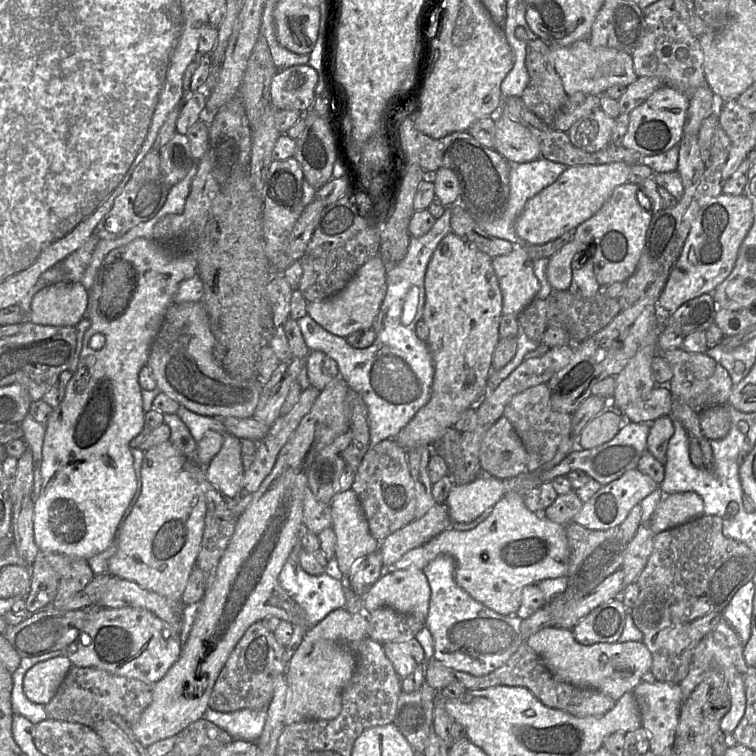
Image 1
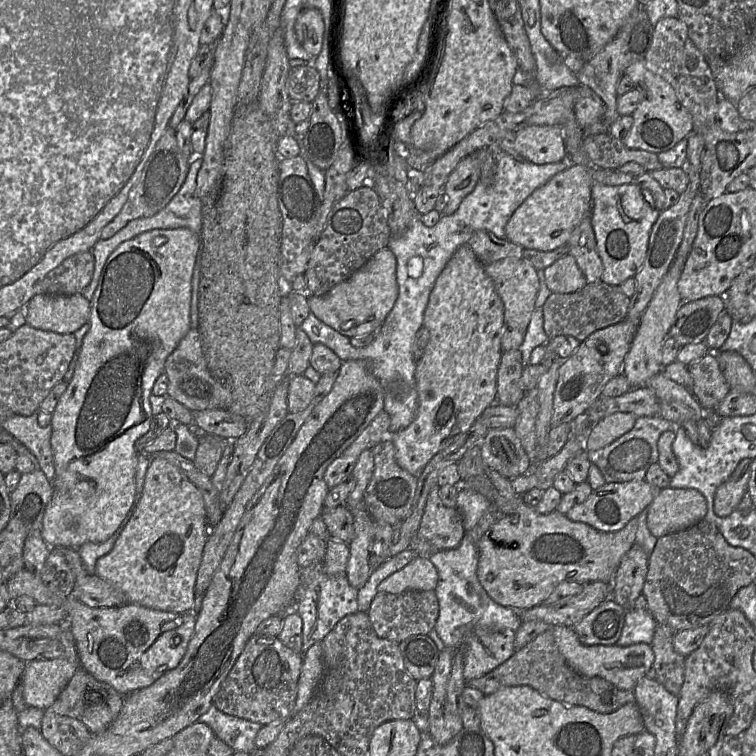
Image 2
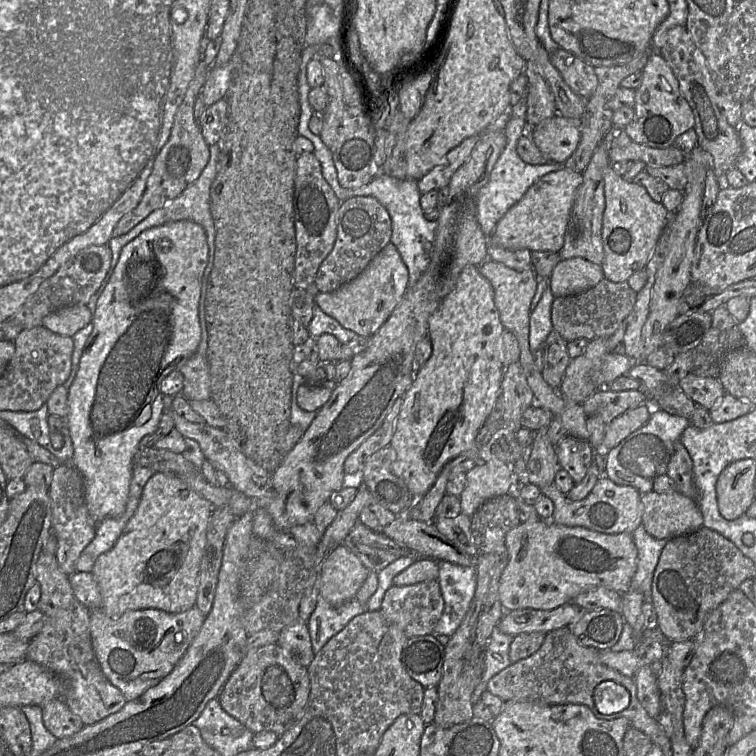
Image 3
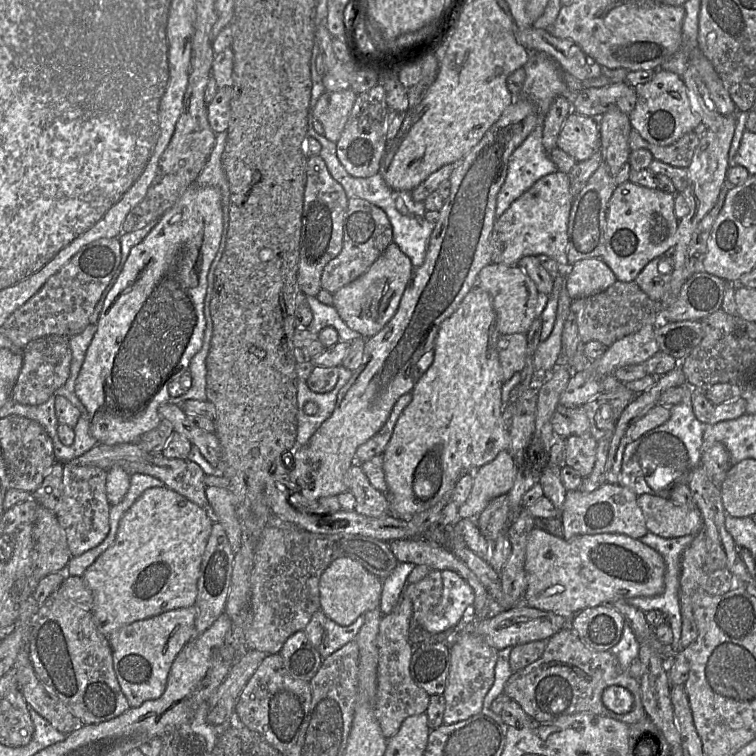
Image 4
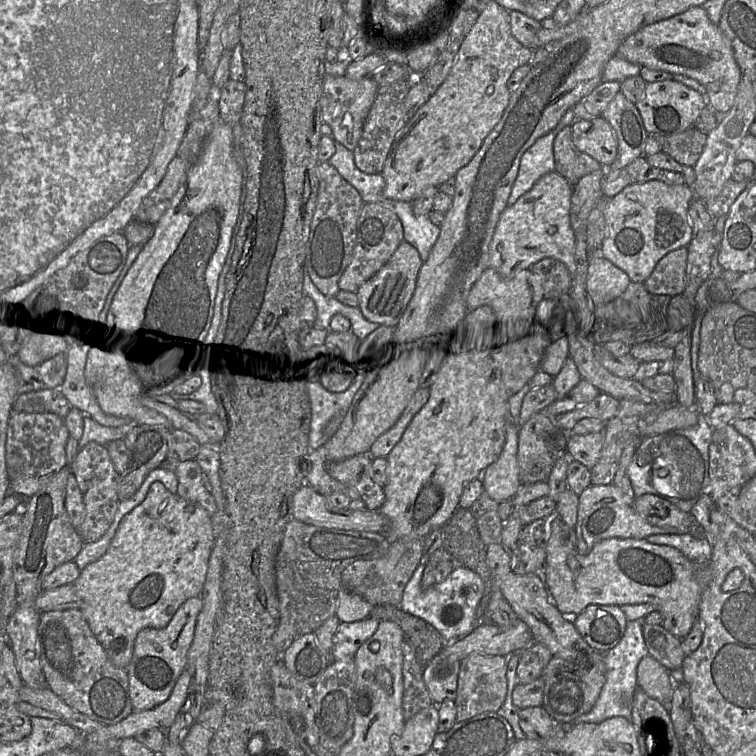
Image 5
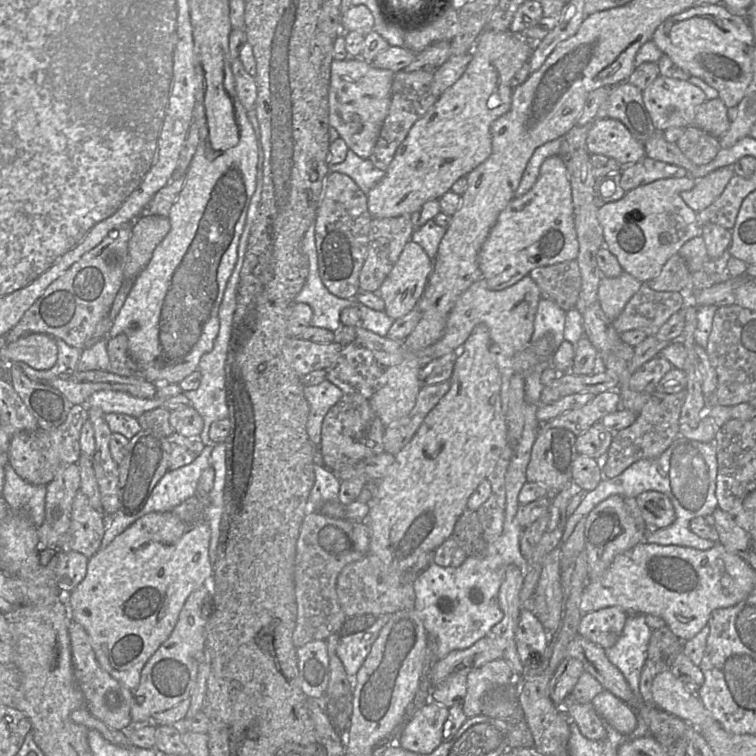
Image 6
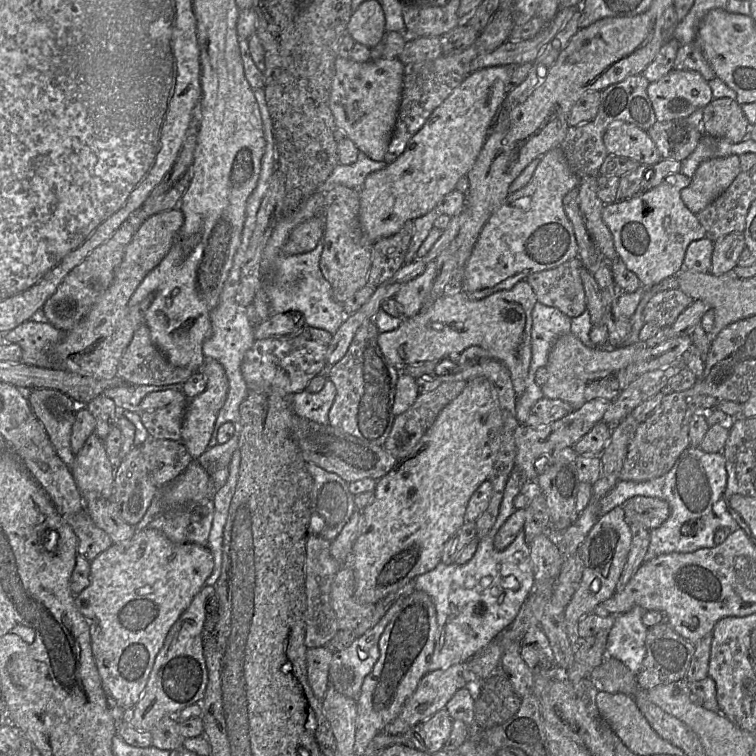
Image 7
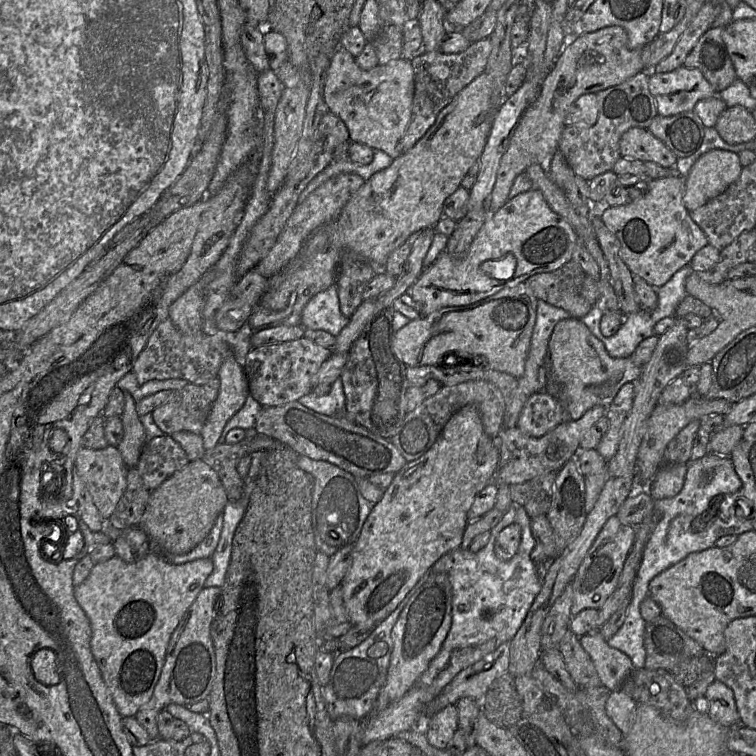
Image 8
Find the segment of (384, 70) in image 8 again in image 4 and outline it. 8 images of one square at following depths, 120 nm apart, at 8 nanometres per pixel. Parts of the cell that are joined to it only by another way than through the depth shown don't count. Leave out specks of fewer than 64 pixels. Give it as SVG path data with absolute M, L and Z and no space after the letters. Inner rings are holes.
M349 89L327 92L319 98L312 114L324 127L324 135L331 141L337 142L348 120L350 111L356 101L357 94Z

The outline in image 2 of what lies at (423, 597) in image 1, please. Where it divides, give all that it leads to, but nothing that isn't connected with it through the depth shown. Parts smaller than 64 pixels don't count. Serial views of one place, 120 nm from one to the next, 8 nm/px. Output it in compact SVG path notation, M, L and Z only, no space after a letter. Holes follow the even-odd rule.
M417 556L402 569L392 573L378 586L378 592L393 594L408 590L435 590L438 571L429 557Z

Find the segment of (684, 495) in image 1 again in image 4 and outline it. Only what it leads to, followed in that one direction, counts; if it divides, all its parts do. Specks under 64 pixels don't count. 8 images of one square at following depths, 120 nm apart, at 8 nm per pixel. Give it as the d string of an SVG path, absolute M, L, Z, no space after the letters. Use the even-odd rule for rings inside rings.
M642 494L637 503L649 532L664 538L696 535L703 531L698 509L691 510L673 503L667 498Z

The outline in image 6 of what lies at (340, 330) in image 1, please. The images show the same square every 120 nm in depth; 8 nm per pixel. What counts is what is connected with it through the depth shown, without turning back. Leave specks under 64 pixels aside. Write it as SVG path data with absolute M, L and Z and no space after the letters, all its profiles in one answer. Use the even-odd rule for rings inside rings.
M409 240L377 291L385 302L384 312L394 320L408 314L422 297L431 271L430 257Z

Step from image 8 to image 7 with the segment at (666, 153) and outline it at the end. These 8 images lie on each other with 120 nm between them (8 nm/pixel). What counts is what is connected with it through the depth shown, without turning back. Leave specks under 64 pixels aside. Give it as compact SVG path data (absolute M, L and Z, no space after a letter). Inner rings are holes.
M628 122L611 123L603 141L610 155L628 157L640 164L655 164L663 159L648 131Z

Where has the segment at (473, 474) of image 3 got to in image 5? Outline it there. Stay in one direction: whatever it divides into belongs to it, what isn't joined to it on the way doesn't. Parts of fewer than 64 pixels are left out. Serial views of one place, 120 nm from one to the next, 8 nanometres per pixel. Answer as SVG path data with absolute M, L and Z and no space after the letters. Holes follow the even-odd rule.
M508 412L508 420L506 423L506 441L503 447L503 450L498 457L498 459L490 464L482 473L481 475L481 480L483 483L483 489L485 493L487 493L492 499L497 501L498 503L506 500L512 500L513 497L516 495L521 482L519 479L519 465L518 465L518 460L517 460L517 452L518 452L518 431L519 427L518 425L509 418L509 412Z

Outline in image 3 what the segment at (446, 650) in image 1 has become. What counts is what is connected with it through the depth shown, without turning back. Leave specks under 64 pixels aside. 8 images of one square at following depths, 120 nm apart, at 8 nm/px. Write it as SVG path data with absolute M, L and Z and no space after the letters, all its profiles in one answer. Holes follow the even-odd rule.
M436 560L438 582L444 600L444 611L433 634L453 636L466 616L477 587L476 566L461 566ZM495 627L483 651L484 672L482 681L489 681L494 675L511 664L510 646L513 636L505 634Z

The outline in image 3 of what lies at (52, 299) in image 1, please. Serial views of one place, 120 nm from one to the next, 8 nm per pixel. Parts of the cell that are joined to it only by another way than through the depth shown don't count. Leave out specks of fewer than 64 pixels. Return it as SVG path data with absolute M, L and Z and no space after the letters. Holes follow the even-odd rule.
M85 304L62 307L44 317L42 326L53 333L73 337L92 321L93 313Z

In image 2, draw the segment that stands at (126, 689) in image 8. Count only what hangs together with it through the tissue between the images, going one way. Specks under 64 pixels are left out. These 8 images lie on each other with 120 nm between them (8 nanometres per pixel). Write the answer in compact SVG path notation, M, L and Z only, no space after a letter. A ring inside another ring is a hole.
M153 457L150 460L145 480L142 495L136 504L134 511L130 515L122 527L119 536L114 544L114 547L109 553L100 557L96 562L95 573L101 578L105 579L113 586L118 588L126 597L127 603L135 603L145 607L166 611L185 613L193 612L195 602L195 583L197 578L197 571L199 569L204 546L209 534L209 528L206 518L206 510L203 496L199 489L173 464L163 458Z

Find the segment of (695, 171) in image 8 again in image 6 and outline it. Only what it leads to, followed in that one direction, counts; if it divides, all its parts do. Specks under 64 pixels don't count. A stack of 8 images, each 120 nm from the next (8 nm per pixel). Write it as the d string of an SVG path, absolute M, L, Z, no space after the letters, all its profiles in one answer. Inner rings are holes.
M733 165L713 170L696 180L694 188L682 192L681 197L691 209L700 212L710 206L723 193L734 175Z

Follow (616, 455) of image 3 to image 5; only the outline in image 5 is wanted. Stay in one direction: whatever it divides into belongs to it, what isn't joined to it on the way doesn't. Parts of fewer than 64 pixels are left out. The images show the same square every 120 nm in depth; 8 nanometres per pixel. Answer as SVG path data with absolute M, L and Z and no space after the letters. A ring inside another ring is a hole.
M699 413L698 423L692 428L644 437L626 469L635 497L656 495L690 513L703 495L709 495L709 444L712 433L707 416Z

